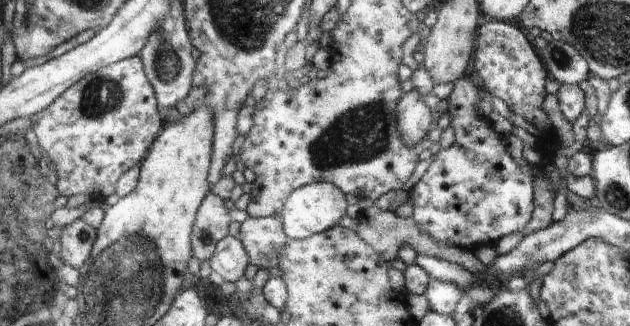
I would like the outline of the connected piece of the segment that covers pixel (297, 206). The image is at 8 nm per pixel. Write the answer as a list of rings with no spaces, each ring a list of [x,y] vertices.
[[[311,182],[309,186],[303,186],[303,190],[295,190],[295,194],[291,194],[291,198],[285,200],[283,210],[277,218],[283,226],[283,234],[289,240],[305,240],[315,234],[323,234],[325,230],[331,230],[343,216],[343,212],[345,212],[345,200],[343,192],[337,186],[327,182]]]

